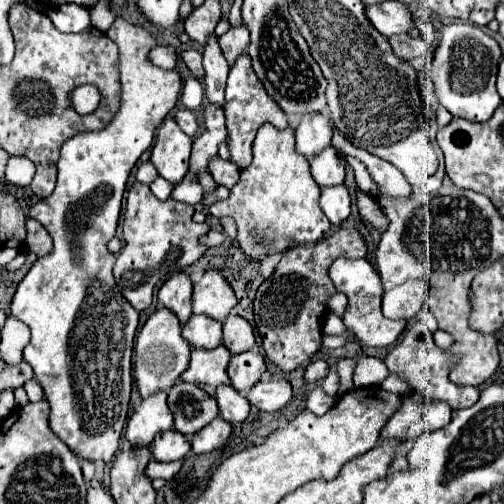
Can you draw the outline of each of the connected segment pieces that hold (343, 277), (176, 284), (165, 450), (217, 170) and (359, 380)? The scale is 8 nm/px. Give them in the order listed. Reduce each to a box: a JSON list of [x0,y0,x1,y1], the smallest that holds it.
[[329,257,405,347],[159,273,193,323],[151,429,191,461],[211,157,239,189],[353,355,389,387]]

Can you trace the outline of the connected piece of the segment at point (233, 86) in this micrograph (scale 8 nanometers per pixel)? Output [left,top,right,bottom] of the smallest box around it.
[225,53,287,169]

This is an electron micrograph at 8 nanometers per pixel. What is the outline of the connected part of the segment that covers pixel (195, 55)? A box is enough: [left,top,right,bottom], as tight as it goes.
[183,49,205,81]

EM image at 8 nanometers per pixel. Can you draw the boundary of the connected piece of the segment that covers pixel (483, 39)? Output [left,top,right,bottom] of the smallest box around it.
[429,23,501,121]

